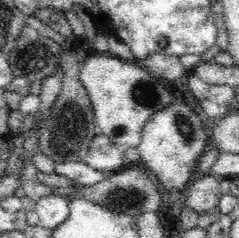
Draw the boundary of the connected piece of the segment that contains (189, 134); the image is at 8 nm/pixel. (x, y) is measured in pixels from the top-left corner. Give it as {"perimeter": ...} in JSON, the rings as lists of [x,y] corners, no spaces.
{"perimeter":[[[174,99],[169,107],[155,111],[144,125],[141,143],[136,148],[140,155],[138,163],[147,167],[149,174],[156,178],[165,194],[181,191],[191,184],[189,180],[193,178],[197,159],[203,155],[210,141],[208,133],[197,113]]]}

